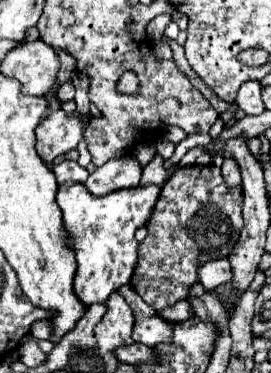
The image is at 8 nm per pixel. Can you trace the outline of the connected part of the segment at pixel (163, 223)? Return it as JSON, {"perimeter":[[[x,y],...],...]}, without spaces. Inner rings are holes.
{"perimeter":[[[213,164],[207,166],[179,166],[173,176],[161,186],[159,200],[153,208],[153,214],[145,228],[149,230],[147,238],[139,244],[139,262],[131,278],[131,286],[137,294],[155,310],[163,310],[173,306],[179,300],[189,298],[189,288],[197,282],[197,268],[209,260],[217,260],[219,256],[229,256],[233,244],[237,244],[237,236],[243,228],[241,218],[241,188],[229,188],[221,176],[221,170]]]}

